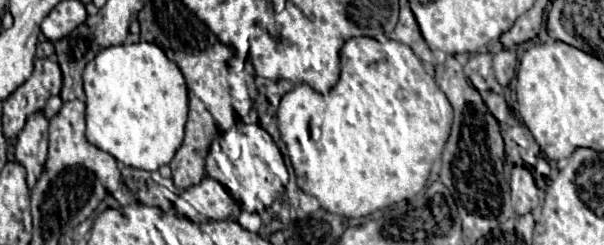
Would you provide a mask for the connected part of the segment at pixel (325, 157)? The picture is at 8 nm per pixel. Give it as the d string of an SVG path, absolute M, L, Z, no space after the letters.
M350 38L342 48L340 58L342 74L328 94L296 84L282 96L278 108L278 130L286 142L300 190L316 196L320 206L332 214L360 218L409 199L424 188L432 164L442 156L448 140L452 106L436 80L424 70L420 58L402 42L388 40L386 44L380 44L374 38Z

